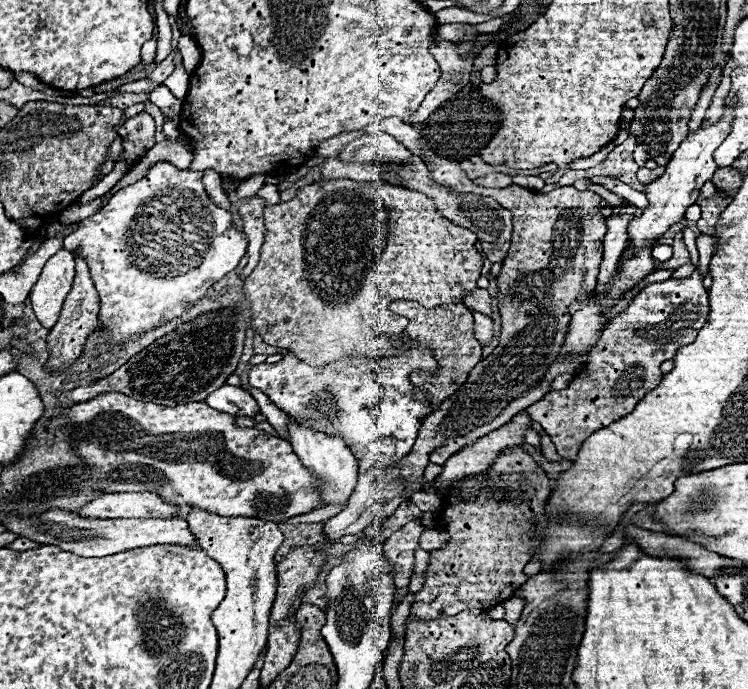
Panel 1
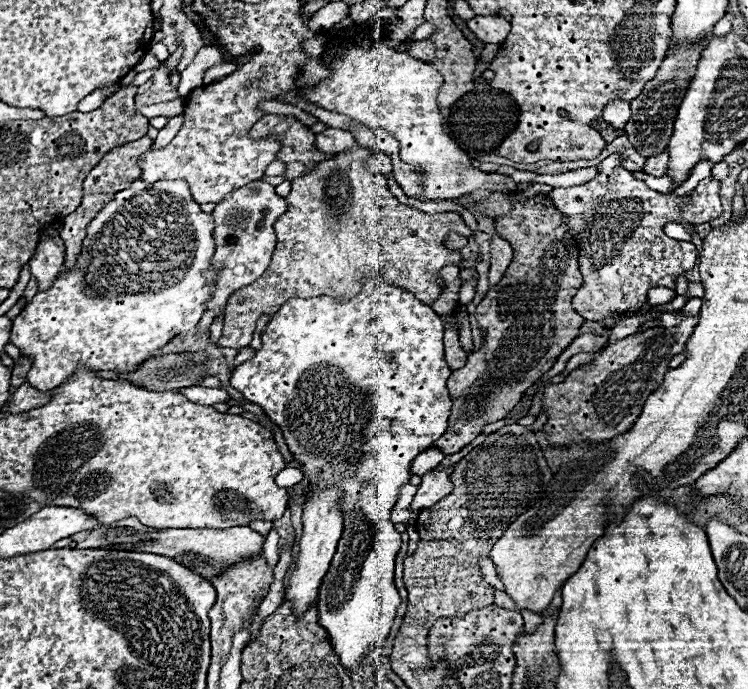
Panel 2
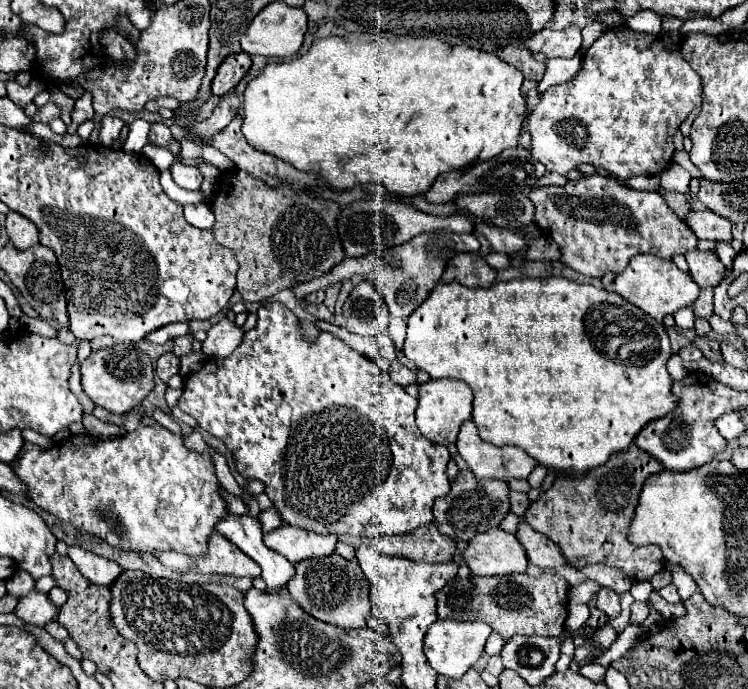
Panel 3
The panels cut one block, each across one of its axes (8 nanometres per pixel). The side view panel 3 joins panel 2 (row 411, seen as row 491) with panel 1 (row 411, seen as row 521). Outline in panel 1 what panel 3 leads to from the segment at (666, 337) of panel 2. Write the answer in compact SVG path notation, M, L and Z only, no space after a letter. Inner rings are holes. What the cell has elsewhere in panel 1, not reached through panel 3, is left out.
M686 226L683 239L696 272L690 278L670 278L660 284L648 284L632 300L632 304L606 324L600 340L588 354L584 372L580 372L568 388L552 390L542 400L526 408L528 416L536 420L552 438L558 454L566 460L576 460L582 442L608 424L628 416L646 392L656 388L662 380L660 364L670 360L676 350L696 340L696 332L708 318L708 290L698 274L699 253L696 234Z

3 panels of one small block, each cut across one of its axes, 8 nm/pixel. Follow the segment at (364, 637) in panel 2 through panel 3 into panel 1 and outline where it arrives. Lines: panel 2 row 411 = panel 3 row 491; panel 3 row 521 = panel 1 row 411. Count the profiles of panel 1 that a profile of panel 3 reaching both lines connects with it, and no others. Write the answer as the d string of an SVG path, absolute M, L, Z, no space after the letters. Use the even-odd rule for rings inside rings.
M404 334L390 336L390 340L392 356L386 358L344 358L316 368L288 354L278 364L252 366L248 382L268 394L300 426L328 436L342 436L358 460L360 474L376 466L396 466L412 450L424 418L432 414L424 392L412 388L408 376L412 372L436 372L438 364L428 346L410 346Z

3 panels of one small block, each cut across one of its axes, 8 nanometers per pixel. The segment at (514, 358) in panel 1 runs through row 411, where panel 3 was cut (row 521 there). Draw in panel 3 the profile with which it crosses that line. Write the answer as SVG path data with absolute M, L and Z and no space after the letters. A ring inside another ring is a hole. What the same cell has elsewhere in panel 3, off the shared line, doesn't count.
M470 470L460 472L456 480L452 482L452 490L448 496L436 500L434 504L434 520L446 536L466 542L472 540L478 532L486 532L492 528L498 528L500 522L510 512L510 486L502 480L476 480Z

